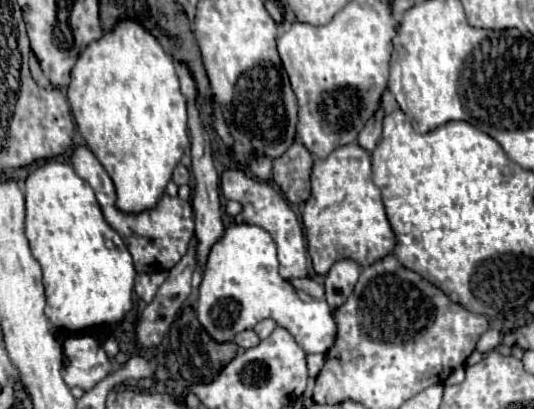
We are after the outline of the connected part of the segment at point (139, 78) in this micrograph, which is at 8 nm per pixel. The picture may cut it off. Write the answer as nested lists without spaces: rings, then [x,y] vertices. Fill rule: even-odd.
[[[122,23],[118,31],[106,33],[98,43],[90,43],[74,65],[68,101],[80,135],[114,181],[116,207],[122,213],[154,209],[172,179],[174,167],[184,155],[184,145],[190,145],[186,97],[180,91],[174,63],[162,47],[158,47],[158,41],[148,31],[142,31],[138,23]]]

